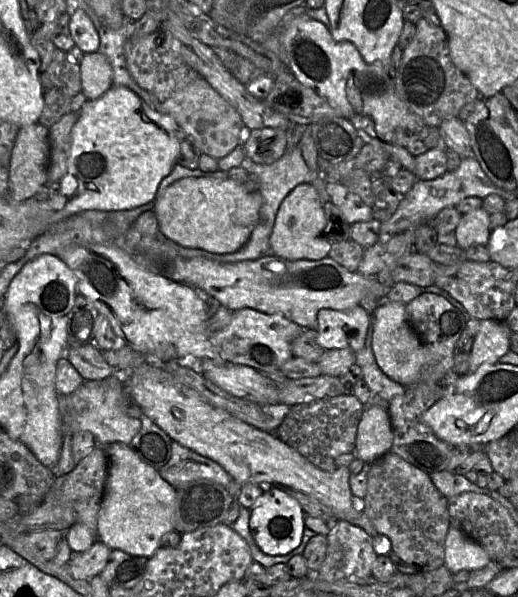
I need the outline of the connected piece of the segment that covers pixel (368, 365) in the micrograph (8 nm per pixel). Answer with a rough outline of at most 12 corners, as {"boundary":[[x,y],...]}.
{"boundary":[[372,322],[355,364],[369,387],[364,410],[390,401],[406,387],[379,367],[372,348]]}

